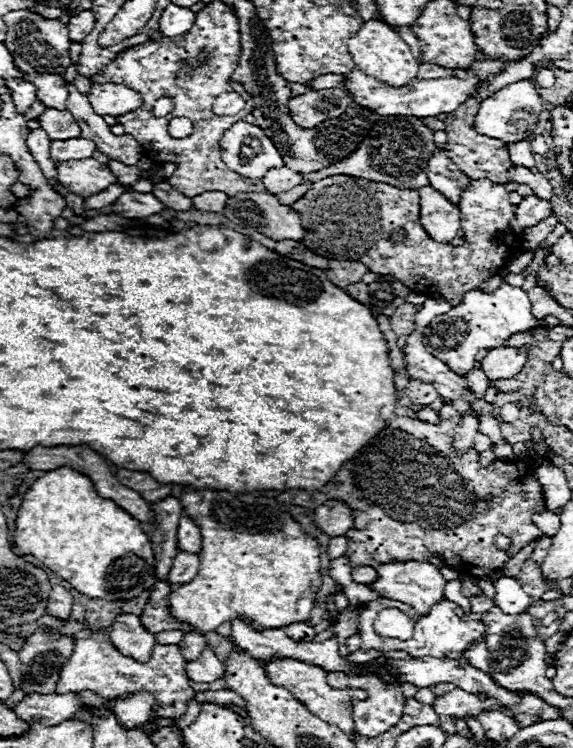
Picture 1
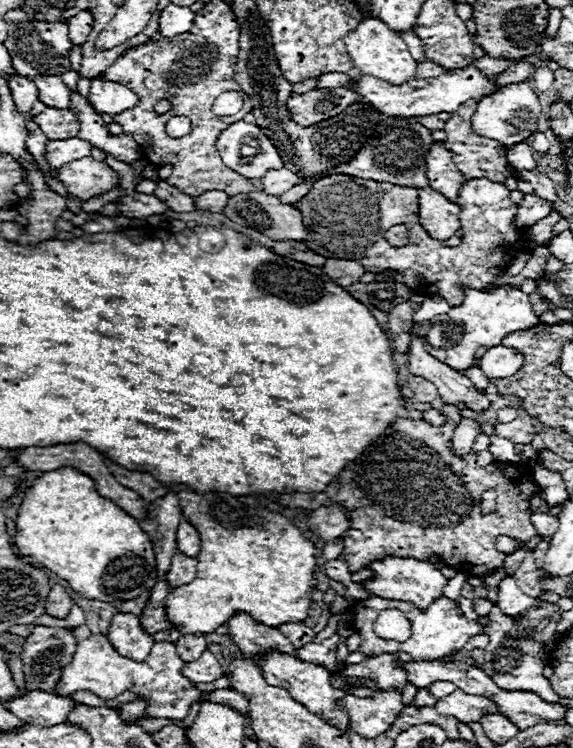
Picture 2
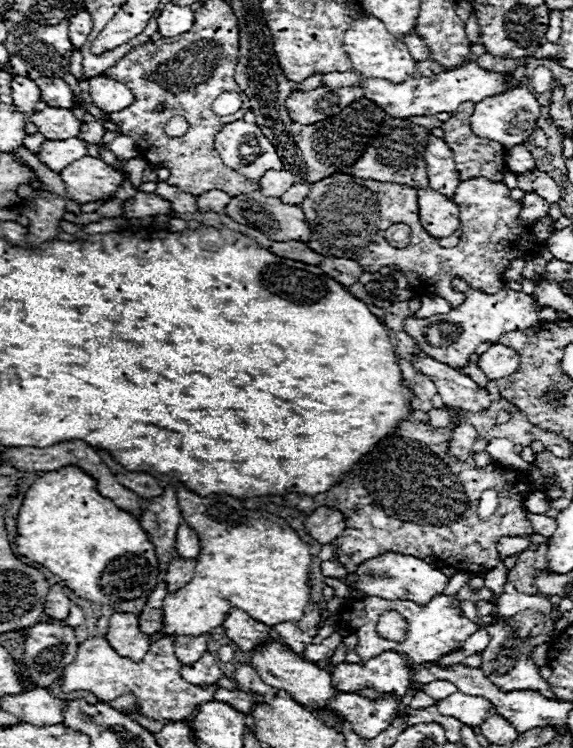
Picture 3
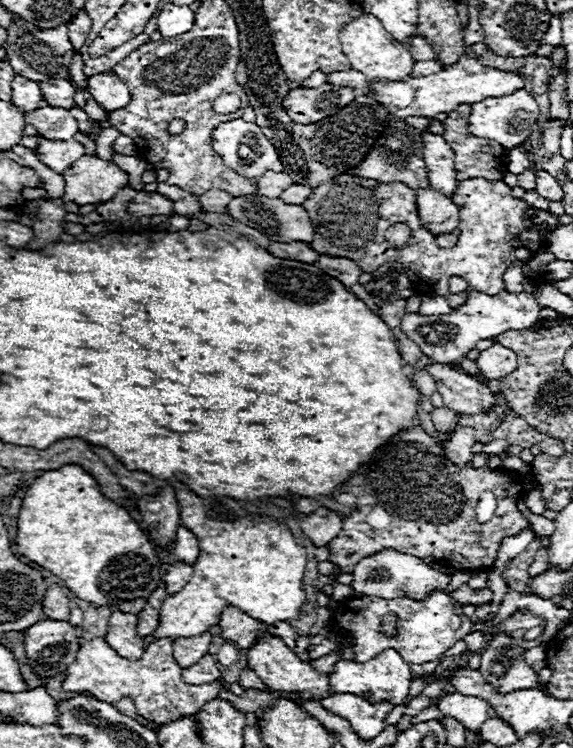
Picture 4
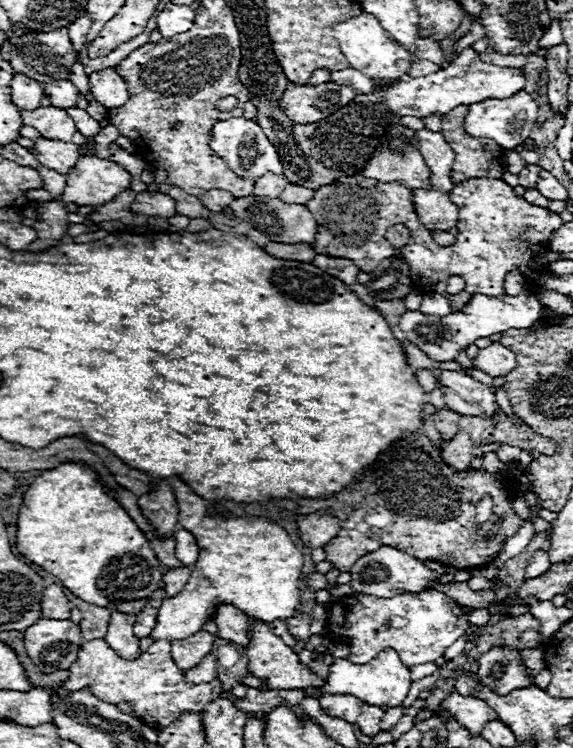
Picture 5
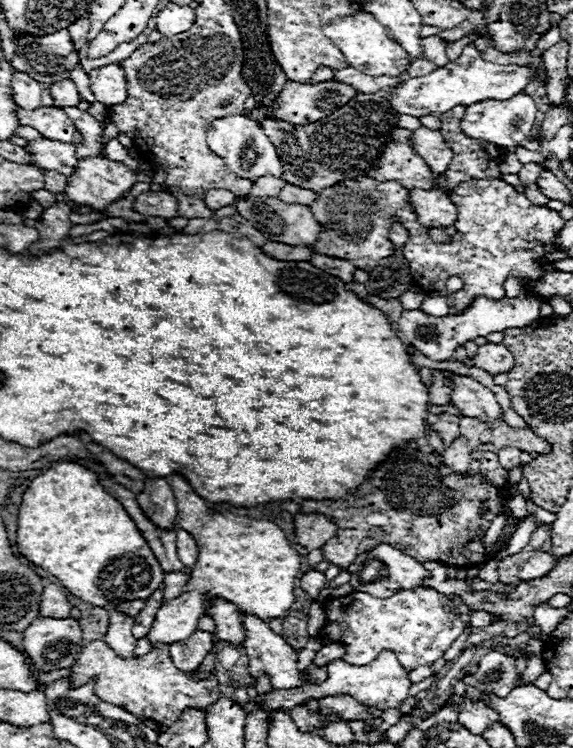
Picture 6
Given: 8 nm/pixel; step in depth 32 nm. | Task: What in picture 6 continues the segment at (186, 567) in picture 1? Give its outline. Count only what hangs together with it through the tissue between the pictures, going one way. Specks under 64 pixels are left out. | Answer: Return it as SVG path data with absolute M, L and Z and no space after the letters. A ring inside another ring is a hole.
M168 572L164 576L164 600L172 600L176 598L178 594L182 594L186 582L188 582L188 574L186 572Z

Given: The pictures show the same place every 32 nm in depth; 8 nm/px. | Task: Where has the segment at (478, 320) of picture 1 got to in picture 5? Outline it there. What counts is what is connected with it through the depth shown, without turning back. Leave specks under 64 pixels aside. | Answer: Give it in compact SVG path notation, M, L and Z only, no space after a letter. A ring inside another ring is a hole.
M522 292L518 296L502 294L502 298L486 298L484 294L472 294L470 302L448 316L426 316L422 312L404 312L398 326L406 340L414 342L430 360L448 362L454 360L462 350L474 344L478 338L488 338L492 334L506 332L510 328L530 328L540 318L542 306L532 292Z

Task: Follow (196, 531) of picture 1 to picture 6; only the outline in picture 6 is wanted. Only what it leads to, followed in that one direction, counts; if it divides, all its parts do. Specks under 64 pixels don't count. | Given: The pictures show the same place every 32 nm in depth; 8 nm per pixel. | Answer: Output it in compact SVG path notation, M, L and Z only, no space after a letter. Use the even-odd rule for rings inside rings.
M186 530L176 532L176 552L184 566L192 566L198 558L198 546L196 546L192 534L188 534Z

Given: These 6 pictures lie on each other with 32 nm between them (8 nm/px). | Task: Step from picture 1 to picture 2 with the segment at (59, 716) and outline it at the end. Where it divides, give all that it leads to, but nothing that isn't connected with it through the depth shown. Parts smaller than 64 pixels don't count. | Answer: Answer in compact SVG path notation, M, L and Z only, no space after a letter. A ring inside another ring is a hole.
M38 690L28 692L12 702L4 702L4 706L26 724L40 724L40 726L54 726L64 722L74 704L76 702L72 700L72 696L58 696Z

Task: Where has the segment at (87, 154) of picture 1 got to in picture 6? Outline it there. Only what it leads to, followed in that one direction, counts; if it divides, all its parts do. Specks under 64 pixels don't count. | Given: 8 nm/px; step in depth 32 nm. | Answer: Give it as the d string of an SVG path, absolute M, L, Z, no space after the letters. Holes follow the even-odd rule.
M38 138L38 140L32 140L24 150L32 156L36 166L40 166L40 168L56 170L64 176L70 176L70 172L74 172L76 144Z

